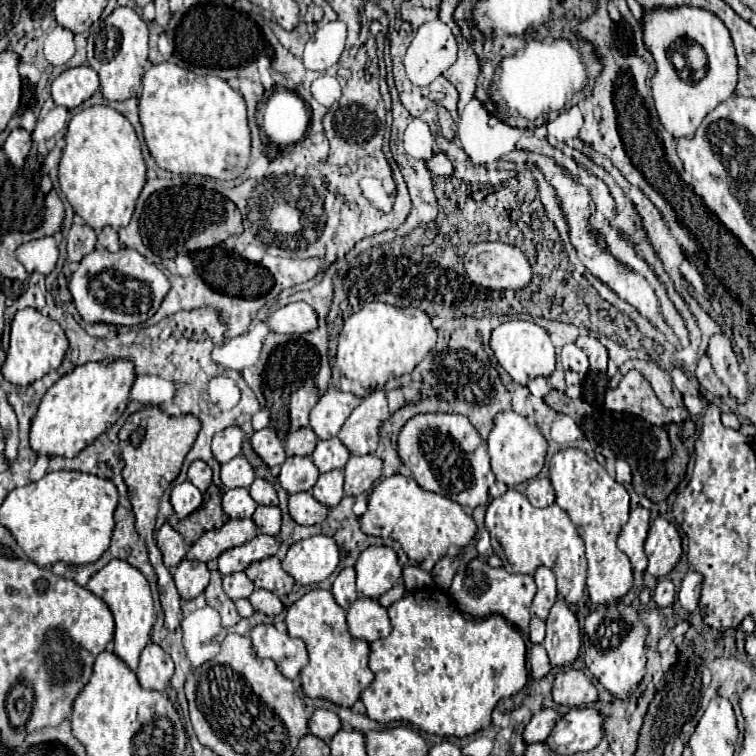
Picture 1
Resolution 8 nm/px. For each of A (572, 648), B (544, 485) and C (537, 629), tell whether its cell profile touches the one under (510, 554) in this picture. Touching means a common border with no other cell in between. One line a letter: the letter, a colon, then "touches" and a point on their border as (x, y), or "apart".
A: touches (564, 601)
B: touches (533, 505)
C: apart

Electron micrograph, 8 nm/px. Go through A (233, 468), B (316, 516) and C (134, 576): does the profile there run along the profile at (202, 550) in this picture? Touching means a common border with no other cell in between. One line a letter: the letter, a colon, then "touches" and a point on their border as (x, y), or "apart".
A: apart
B: apart
C: apart

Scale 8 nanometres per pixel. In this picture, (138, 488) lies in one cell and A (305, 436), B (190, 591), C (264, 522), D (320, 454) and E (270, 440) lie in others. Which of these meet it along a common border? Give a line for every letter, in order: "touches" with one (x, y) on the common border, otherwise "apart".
A: apart
B: touches (175, 585)
C: apart
D: apart
E: apart

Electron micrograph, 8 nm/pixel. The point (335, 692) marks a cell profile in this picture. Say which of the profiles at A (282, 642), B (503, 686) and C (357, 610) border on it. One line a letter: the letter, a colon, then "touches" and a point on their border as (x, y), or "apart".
A: touches (305, 648)
B: touches (371, 672)
C: touches (349, 631)

